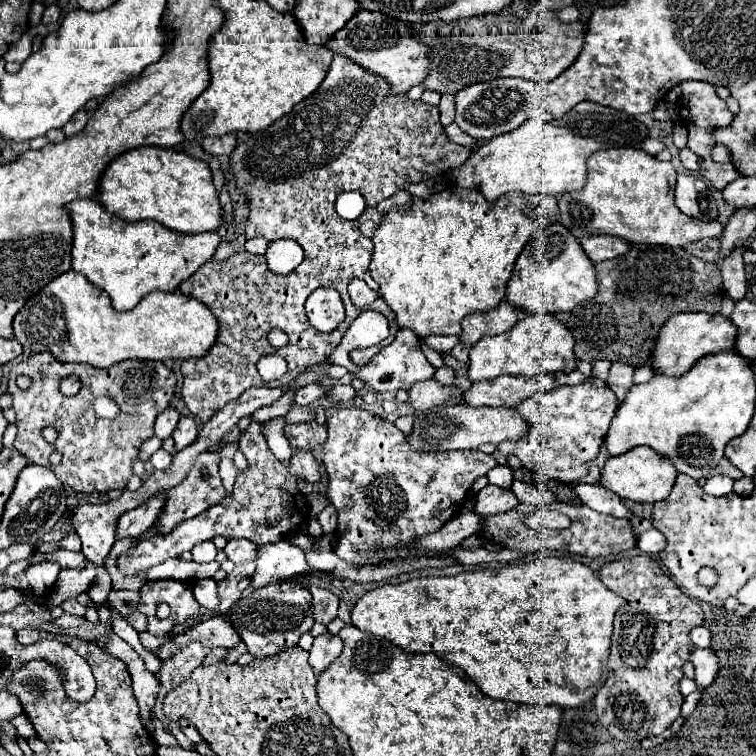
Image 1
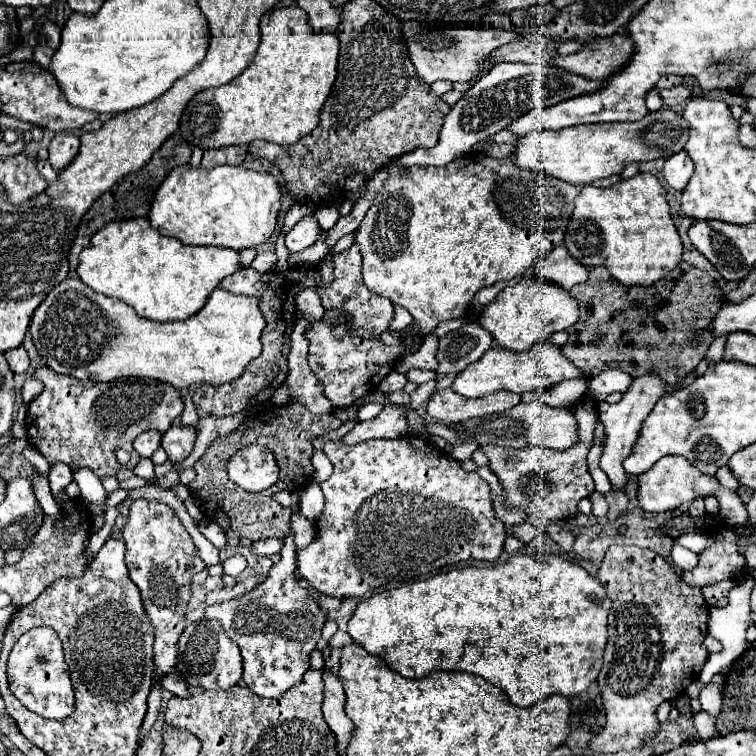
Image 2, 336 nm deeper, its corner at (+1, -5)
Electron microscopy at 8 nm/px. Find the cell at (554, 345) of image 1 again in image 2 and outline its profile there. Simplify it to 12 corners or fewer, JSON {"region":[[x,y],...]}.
{"region":[[556,344],[490,348],[454,378],[464,398],[584,378]]}

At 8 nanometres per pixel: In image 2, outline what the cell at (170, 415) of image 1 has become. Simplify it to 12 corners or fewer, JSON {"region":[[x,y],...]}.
{"region":[[144,432],[134,440],[134,450],[142,458],[158,450],[162,434]]}

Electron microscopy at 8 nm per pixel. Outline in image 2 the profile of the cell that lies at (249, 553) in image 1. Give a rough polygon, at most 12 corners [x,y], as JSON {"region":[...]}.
{"region":[[280,538],[258,540],[252,552],[258,556],[272,556],[280,552],[284,540]]}

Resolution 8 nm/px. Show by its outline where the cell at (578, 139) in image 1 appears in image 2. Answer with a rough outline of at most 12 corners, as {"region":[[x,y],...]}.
{"region":[[670,108],[640,122],[530,132],[520,168],[570,184],[620,174],[688,142]]}

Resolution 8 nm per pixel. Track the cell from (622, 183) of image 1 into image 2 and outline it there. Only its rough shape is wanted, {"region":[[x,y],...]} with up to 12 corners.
{"region":[[584,186],[564,246],[622,286],[682,260],[666,192]]}

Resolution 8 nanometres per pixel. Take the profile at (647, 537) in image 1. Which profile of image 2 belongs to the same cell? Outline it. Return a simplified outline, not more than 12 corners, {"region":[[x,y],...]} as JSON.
{"region":[[672,548],[672,562],[680,570],[692,570],[698,554],[682,548]]}

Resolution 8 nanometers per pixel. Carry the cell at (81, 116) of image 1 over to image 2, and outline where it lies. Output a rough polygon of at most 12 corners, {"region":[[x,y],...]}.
{"region":[[58,132],[48,146],[48,162],[60,172],[80,148],[76,134]]}

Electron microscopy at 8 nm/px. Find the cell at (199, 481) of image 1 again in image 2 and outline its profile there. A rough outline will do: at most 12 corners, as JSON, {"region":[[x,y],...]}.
{"region":[[132,502],[126,566],[154,626],[176,664],[190,582],[206,564],[176,512]]}

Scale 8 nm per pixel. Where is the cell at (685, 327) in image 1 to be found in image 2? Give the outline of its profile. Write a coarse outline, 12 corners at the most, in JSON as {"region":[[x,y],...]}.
{"region":[[652,372],[634,378],[618,404],[600,402],[606,426],[600,468],[612,490],[628,484],[644,418],[672,388]]}

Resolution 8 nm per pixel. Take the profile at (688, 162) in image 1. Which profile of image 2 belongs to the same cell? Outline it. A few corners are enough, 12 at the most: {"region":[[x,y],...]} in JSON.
{"region":[[682,150],[664,162],[670,188],[684,190],[694,162]]}

